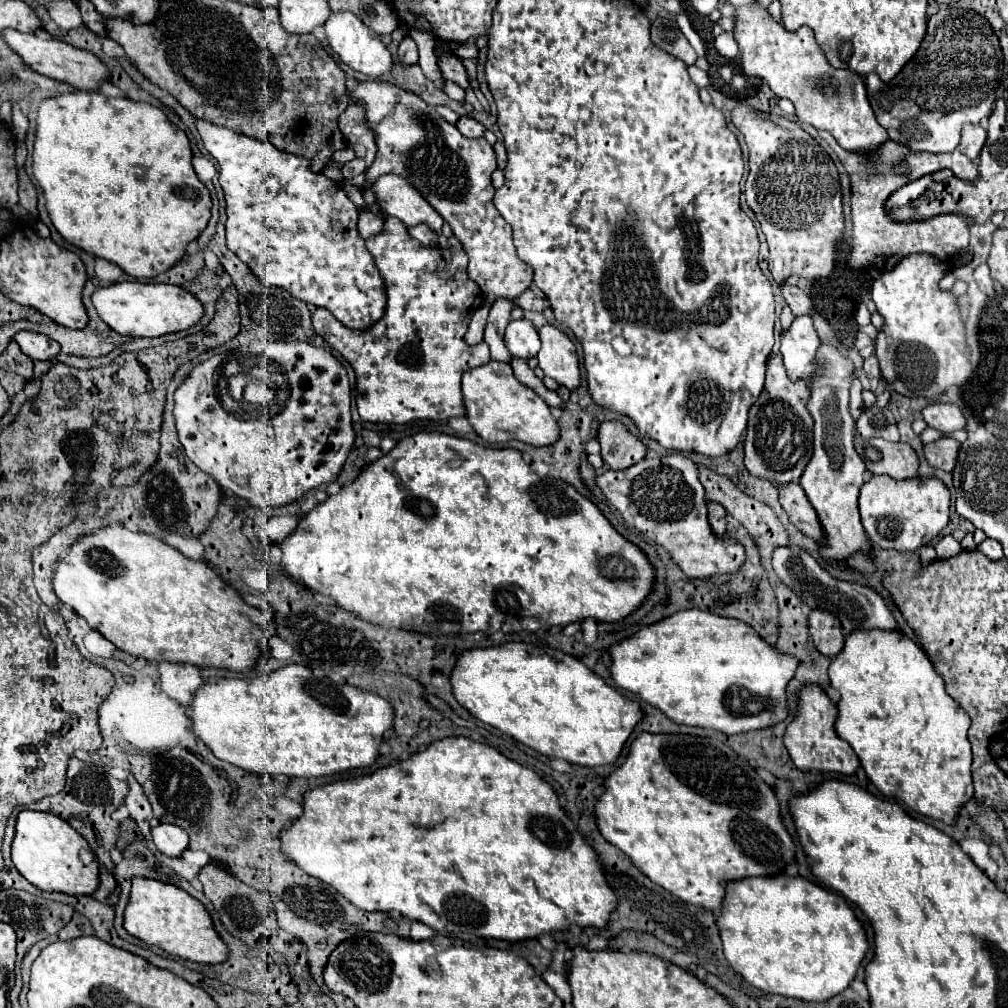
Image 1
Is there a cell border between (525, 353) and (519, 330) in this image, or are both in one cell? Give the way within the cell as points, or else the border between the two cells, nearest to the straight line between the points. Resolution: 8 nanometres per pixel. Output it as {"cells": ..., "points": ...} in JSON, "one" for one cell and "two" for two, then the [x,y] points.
{"cells":"one","points":[[519,347],[511,330]]}

